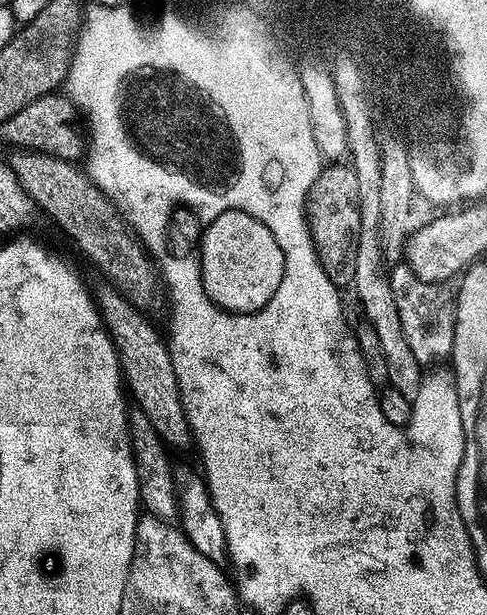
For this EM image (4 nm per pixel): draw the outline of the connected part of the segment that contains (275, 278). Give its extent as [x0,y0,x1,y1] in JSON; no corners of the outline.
[179,228,287,318]

